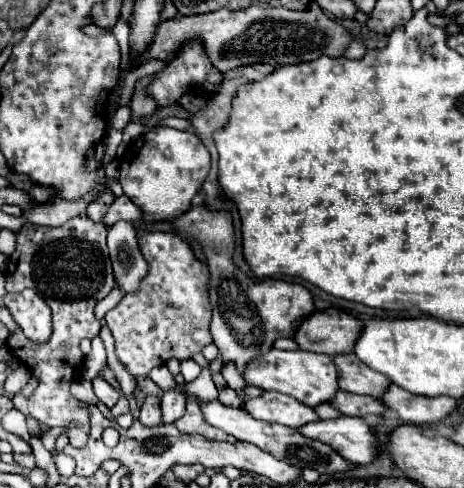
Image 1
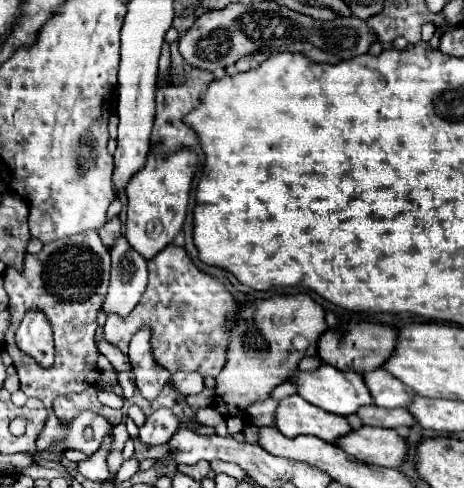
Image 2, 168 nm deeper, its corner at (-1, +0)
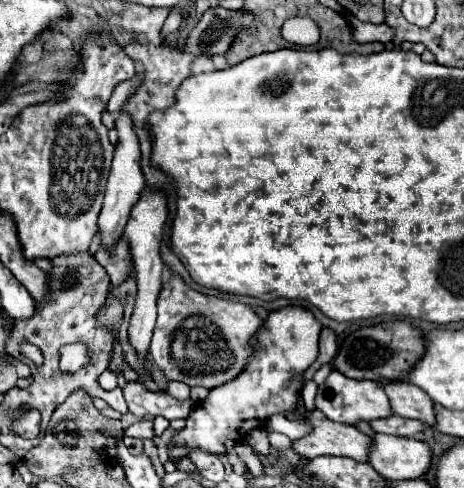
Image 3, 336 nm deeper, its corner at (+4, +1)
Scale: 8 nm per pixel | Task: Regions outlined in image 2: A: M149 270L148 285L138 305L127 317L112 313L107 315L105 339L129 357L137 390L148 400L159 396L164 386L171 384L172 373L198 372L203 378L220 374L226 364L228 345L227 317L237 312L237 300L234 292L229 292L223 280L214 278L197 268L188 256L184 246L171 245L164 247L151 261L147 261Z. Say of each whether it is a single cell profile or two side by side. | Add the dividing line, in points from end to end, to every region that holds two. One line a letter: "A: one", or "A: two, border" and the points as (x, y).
A: two, border (129, 356), (131, 337), (145, 327), (150, 331), (151, 356), (171, 373)

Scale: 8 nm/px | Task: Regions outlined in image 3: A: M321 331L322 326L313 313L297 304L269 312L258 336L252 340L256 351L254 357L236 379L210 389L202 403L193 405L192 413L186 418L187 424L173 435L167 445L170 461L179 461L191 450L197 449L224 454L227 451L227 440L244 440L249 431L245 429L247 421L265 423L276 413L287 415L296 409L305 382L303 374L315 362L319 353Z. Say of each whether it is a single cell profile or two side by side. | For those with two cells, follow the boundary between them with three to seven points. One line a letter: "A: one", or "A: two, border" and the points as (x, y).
A: one

